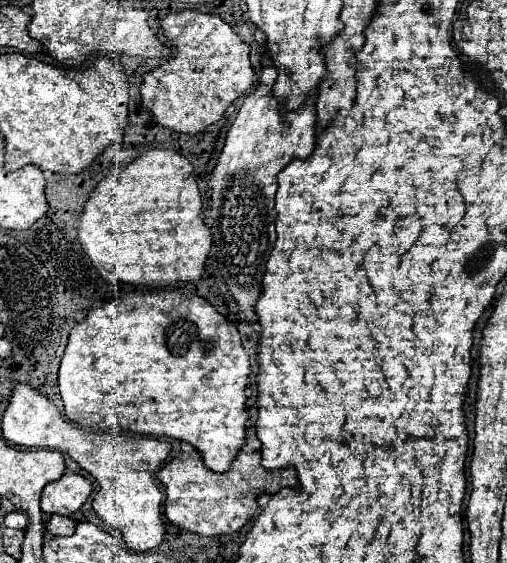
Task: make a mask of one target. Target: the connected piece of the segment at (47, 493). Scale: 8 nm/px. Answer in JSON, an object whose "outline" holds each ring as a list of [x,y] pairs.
{"outline":[[[66,473],[62,479],[52,481],[44,487],[40,507],[44,513],[72,515],[84,505],[90,493],[92,493],[92,483],[86,477],[78,473]]]}

